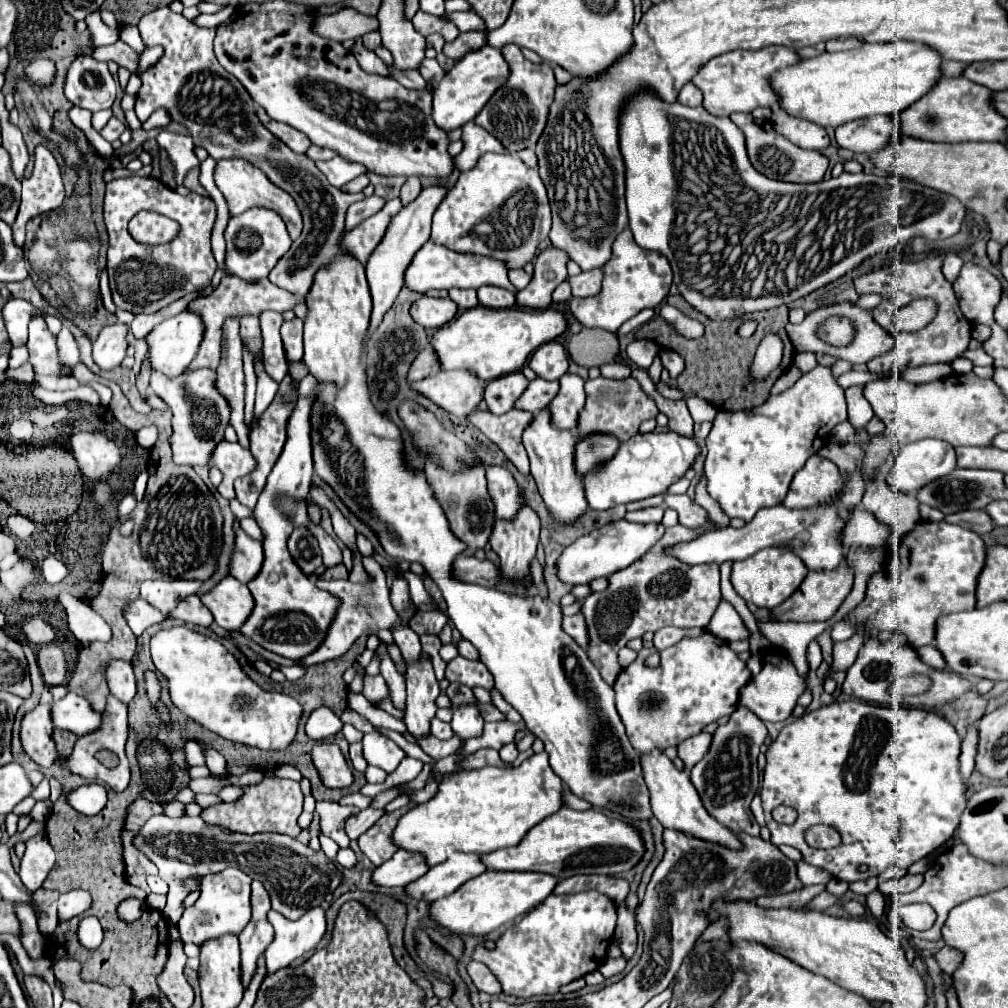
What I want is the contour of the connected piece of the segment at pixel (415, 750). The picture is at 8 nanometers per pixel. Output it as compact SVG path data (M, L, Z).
M377 729L379 732L383 733L385 736L389 737L392 741L397 743L401 749L403 749L407 756L413 757L415 759L421 760L423 763L429 763L433 766L436 764L436 760L427 755L417 744L412 744L405 739L403 735L395 731L386 729Z

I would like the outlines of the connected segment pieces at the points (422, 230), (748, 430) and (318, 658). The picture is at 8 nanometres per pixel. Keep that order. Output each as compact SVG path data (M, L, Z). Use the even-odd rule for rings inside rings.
M431 185L431 187L421 189L417 199L411 201L409 205L405 205L389 221L389 227L387 227L381 243L375 247L375 251L371 253L369 261L365 263L367 281L369 281L369 289L371 289L371 297L373 297L373 311L371 311L371 321L369 321L369 333L367 335L371 335L377 329L377 325L383 321L385 311L389 311L389 307L393 305L397 293L401 291L405 267L409 265L409 259L413 259L413 255L427 243L431 215L437 209L437 203L441 203L441 199L445 195L447 195L447 187L445 185Z
M817 365L813 371L803 373L791 389L769 397L753 411L719 411L711 433L707 435L709 453L705 459L705 475L709 481L709 495L713 495L731 517L741 517L745 521L751 521L763 507L781 505L793 475L819 447L827 443L827 435L841 421L849 421L843 387L837 385L833 369L825 365Z
M366 556L362 557L362 563L371 578L371 582L356 585L356 583L349 583L349 580L321 581L319 579L317 581L317 587L329 591L331 595L339 599L339 605L337 605L337 611L335 611L329 627L327 627L325 639L321 641L321 645L313 653L305 655L303 659L297 659L299 667L309 667L309 665L315 665L315 663L321 663L321 661L327 661L327 659L341 657L353 645L353 641L359 639L363 633L373 635L379 627L389 629L393 623L401 621L399 615L395 613L395 609L391 607L386 574L382 566L374 558Z

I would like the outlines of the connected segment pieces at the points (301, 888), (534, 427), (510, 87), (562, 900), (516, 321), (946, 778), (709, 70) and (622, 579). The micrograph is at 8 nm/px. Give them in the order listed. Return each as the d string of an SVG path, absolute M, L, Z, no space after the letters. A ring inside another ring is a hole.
M153 815L139 829L133 845L159 867L159 877L169 883L167 905L163 909L163 915L169 923L177 923L183 913L181 901L187 897L187 889L181 887L181 879L193 875L203 877L207 873L219 873L227 867L243 869L251 879L257 879L265 885L271 895L273 909L287 919L299 919L305 911L321 905L341 881L341 871L325 857L323 851L313 851L293 837L277 833L233 833L225 827L207 825L201 817L171 819L165 815Z
M549 407L541 409L539 413L533 415L531 419L533 423L527 425L527 429L523 431L523 445L529 453L531 459L531 475L539 487L539 493L543 495L545 505L549 507L549 511L563 523L571 523L575 521L579 515L583 515L583 511L587 509L587 501L585 501L585 491L583 491L583 483L581 477L575 469L575 443L577 437L573 431L569 429L557 429L551 423L551 411Z
M505 45L501 49L505 61L509 63L509 77L505 81L505 87L501 85L493 97L487 101L487 105L481 109L481 113L473 119L477 125L481 125L485 131L489 131L495 139L505 143L507 151L517 155L521 149L533 149L535 143L539 141L547 117L549 117L549 107L555 99L555 75L553 67L549 63L531 63L527 61L517 45Z
M597 891L549 895L549 899L529 911L515 927L509 927L493 951L479 945L473 959L491 967L505 995L521 999L533 995L555 995L561 985L581 979L601 967L607 959L615 921L617 907L613 907L609 897Z
M473 307L437 329L429 341L441 369L467 369L481 381L491 381L501 375L513 373L525 365L529 355L543 343L553 341L565 331L565 317L555 309L529 311L529 309L487 309Z
M851 699L805 713L803 717L785 725L767 749L761 799L771 841L775 845L791 845L799 849L809 865L821 867L835 879L847 883L875 877L893 865L907 869L917 859L937 851L949 837L953 837L957 829L959 815L967 803L967 789L959 771L959 753L959 733L937 711L883 707ZM777 805L793 807L799 813L797 823L781 825L773 821L771 811ZM817 823L835 827L841 833L843 843L833 849L811 849L803 841L803 831ZM857 865L867 865L869 869L859 873Z
M765 47L761 51L729 51L709 59L691 79L703 93L703 107L715 117L729 117L735 111L753 111L755 107L777 105L777 95L769 87L769 77L793 63L799 55L787 47Z
M659 543L655 545L653 555L657 563L647 563L647 555L643 555L637 563L613 573L609 577L609 587L603 593L593 593L583 601L581 613L589 633L587 655L599 667L599 673L607 685L613 685L621 673L617 651L625 647L627 641L641 637L647 631L655 633L667 625L681 629L705 629L719 605L721 589L718 564L689 567L685 563L677 563L675 559L667 561L667 557L659 553Z

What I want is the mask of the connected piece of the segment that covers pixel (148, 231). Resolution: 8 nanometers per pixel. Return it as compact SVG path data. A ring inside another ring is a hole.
M139 211L129 221L129 233L137 243L155 247L173 241L179 233L179 225L161 213Z

